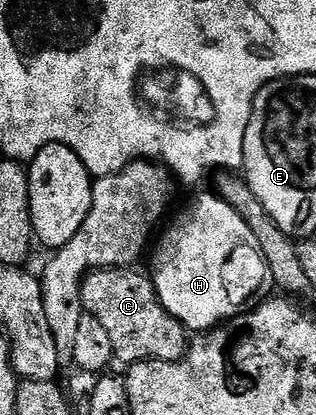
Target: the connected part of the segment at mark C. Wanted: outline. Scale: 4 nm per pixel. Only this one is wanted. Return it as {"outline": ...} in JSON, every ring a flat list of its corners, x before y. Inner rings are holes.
{"outline":[[132,267,92,270,80,284,84,312,106,327,117,362,129,366,139,361,181,361,190,348,189,330,162,307,151,276,136,271]]}

